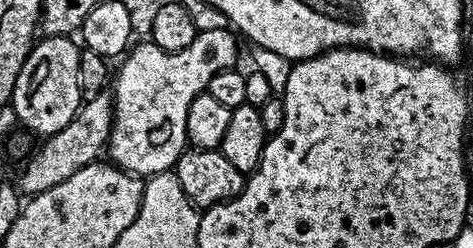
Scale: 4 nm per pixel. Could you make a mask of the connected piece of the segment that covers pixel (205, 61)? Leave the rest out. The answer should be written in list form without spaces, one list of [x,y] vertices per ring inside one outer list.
[[[222,28],[199,31],[192,46],[179,52],[165,52],[153,42],[129,49],[128,55],[121,61],[122,69],[112,80],[114,121],[108,156],[114,167],[139,178],[149,178],[157,172],[173,169],[180,154],[188,147],[186,119],[192,98],[206,91],[213,76],[239,63],[235,33],[230,32]]]

